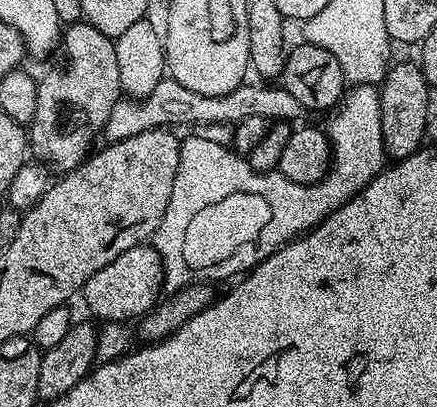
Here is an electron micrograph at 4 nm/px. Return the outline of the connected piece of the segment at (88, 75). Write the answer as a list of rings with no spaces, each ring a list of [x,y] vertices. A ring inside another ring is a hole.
[[[78,22],[66,25],[61,32],[61,52],[62,48],[63,68],[49,73],[44,80],[38,81],[37,110],[29,125],[29,148],[36,161],[50,166],[56,173],[59,171],[59,174],[66,174],[92,155],[91,143],[94,142],[98,132],[100,135],[106,129],[107,119],[113,112],[113,106],[121,98],[123,86],[120,67],[117,66],[115,40],[101,34],[101,30],[97,30],[92,24]]]

